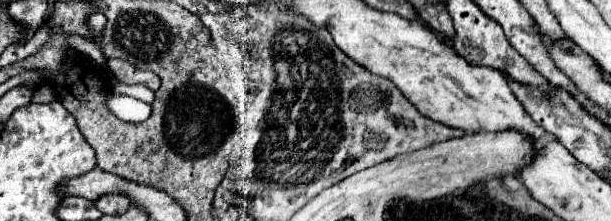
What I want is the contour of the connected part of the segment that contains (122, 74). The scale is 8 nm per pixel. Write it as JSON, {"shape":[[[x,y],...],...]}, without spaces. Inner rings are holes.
{"shape":[[[110,59],[108,69],[114,73],[114,77],[126,85],[144,84],[156,92],[160,87],[160,78],[154,73],[146,73],[146,71],[138,71],[136,67],[130,67],[126,61],[120,59]]]}

